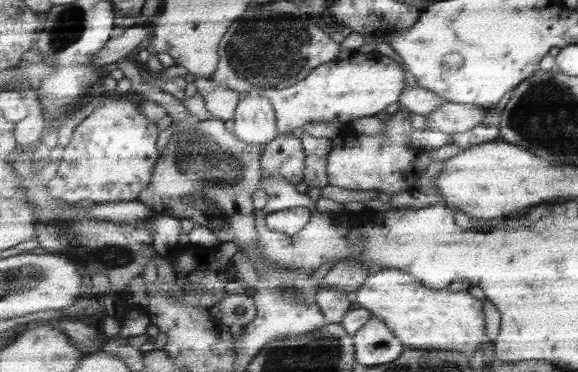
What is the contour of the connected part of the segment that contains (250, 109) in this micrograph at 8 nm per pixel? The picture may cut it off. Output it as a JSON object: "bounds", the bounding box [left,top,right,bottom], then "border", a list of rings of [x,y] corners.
{"bounds":[231,93,281,147],"border":[[[263,93],[243,95],[231,127],[241,141],[263,147],[267,143],[273,143],[281,133],[277,129],[279,125],[273,101],[267,99]]]}

